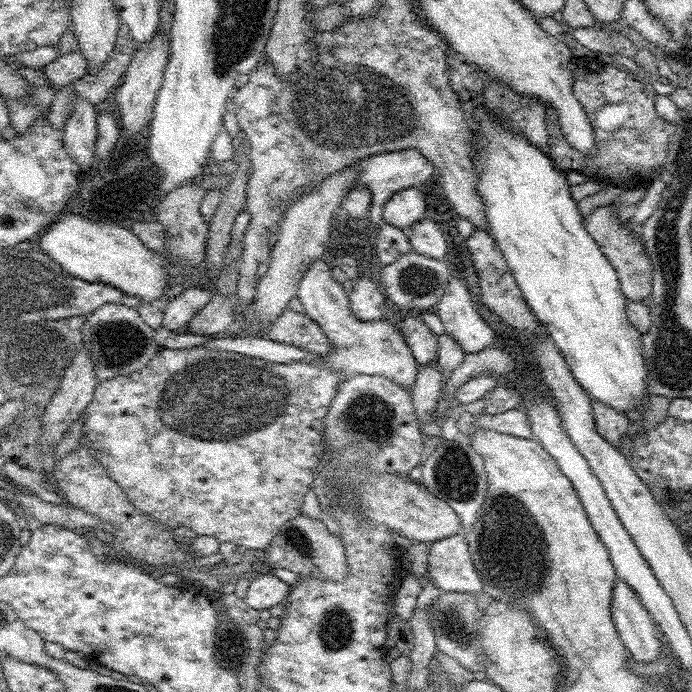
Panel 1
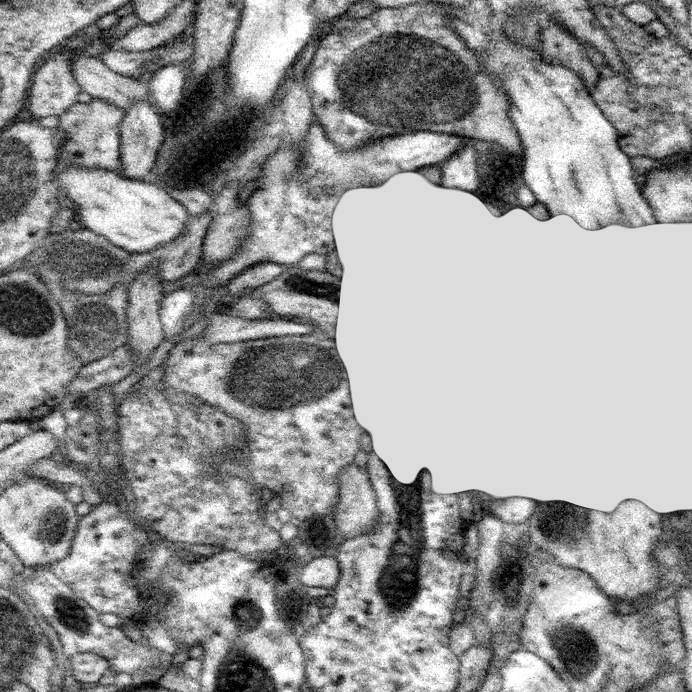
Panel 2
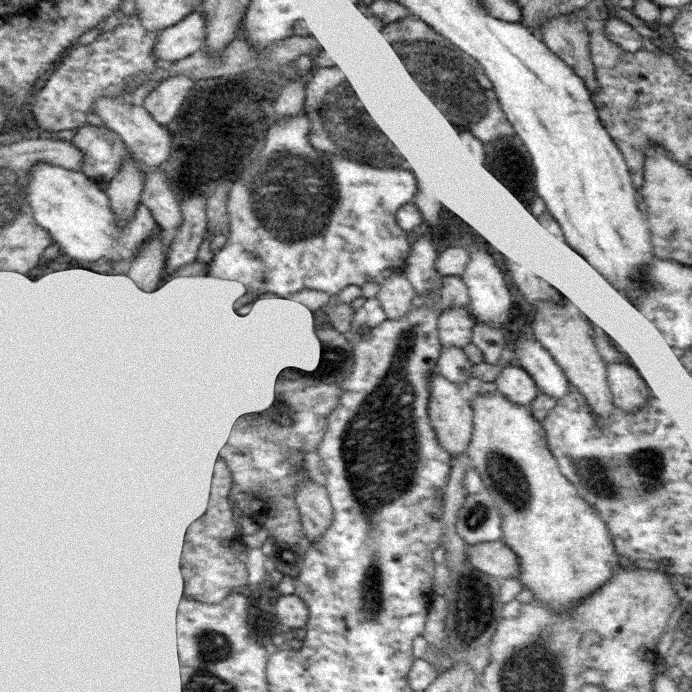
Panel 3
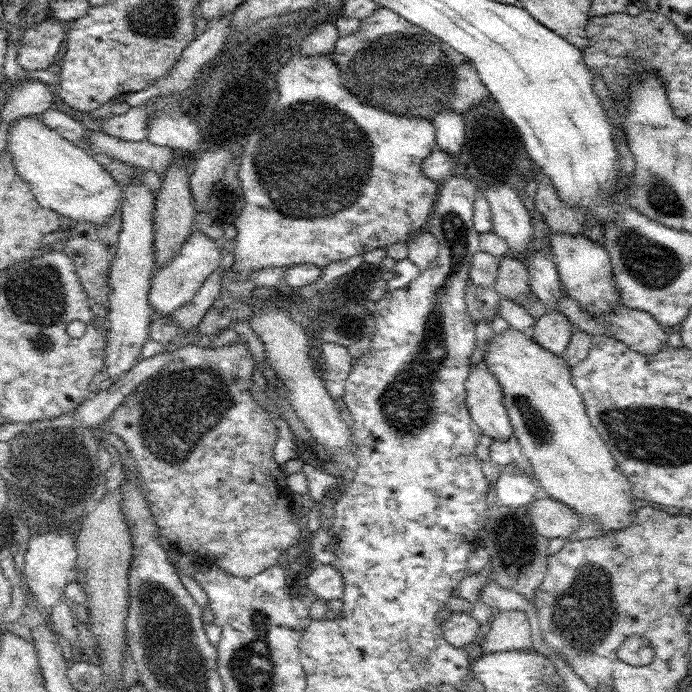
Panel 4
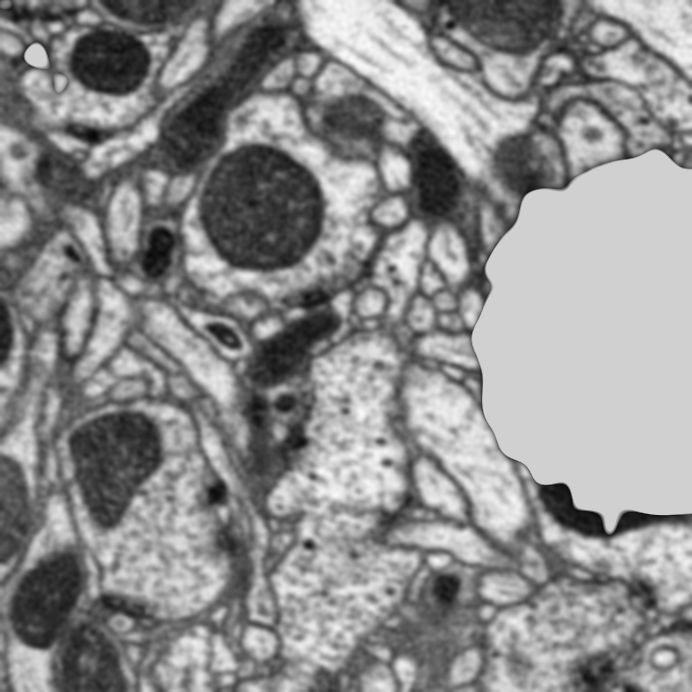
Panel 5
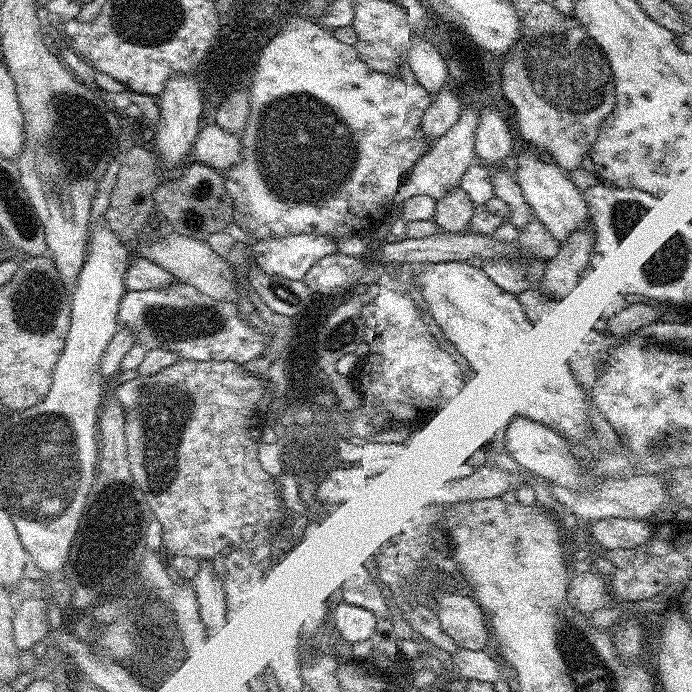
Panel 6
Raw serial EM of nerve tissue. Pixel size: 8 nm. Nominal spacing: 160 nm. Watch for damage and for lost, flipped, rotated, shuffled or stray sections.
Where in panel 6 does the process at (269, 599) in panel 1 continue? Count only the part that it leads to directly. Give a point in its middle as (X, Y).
(352, 623)

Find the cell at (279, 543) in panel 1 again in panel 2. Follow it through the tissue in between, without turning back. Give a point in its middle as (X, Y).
(357, 513)

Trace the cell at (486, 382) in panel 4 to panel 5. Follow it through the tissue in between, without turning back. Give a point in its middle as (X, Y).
(437, 492)

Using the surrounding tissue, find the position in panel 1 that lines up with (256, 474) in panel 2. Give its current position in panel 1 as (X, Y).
(201, 498)

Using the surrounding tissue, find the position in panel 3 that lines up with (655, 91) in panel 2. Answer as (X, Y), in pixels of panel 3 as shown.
(659, 119)

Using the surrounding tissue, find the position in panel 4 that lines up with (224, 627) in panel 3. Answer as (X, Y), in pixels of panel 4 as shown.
(258, 595)

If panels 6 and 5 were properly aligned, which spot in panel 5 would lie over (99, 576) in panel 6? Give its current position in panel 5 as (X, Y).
(42, 623)

